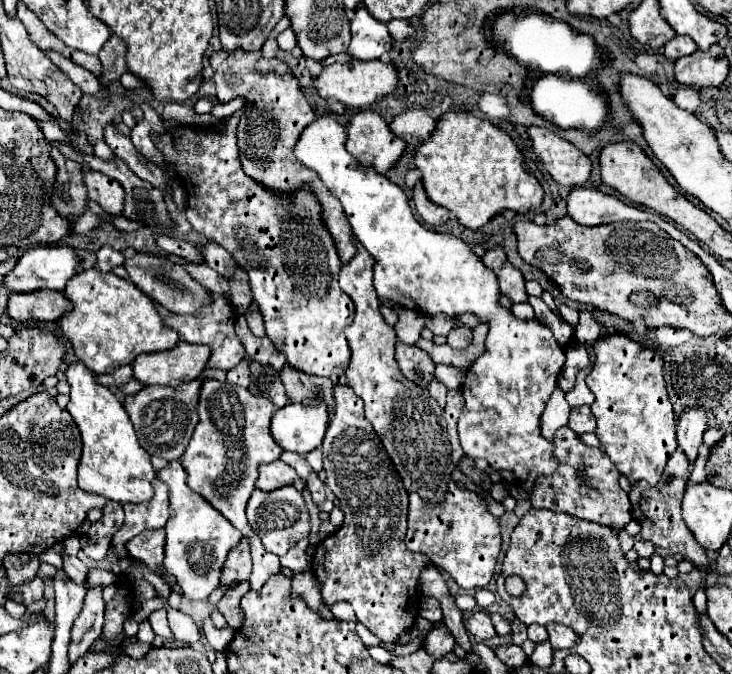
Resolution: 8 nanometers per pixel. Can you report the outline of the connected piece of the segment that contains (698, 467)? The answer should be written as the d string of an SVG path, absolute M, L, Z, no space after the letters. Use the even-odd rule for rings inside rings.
M698 456L696 462L692 464L692 474L690 474L690 482L704 482L706 480L706 470L704 470L704 458Z

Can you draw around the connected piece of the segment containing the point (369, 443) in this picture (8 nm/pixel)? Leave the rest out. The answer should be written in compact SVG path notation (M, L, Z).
M336 386L336 414L326 430L322 452L324 452L324 470L326 470L326 484L332 488L336 498L340 500L340 508L344 512L344 524L324 538L316 546L316 554L312 558L312 572L316 574L324 602L350 602L356 618L364 624L372 634L376 634L382 642L394 642L404 630L410 630L416 622L418 614L418 578L424 568L432 562L424 554L410 552L404 546L406 534L406 514L408 514L408 492L402 486L402 480L390 462L378 434L372 430L372 424L364 416L364 404L354 394L350 386Z

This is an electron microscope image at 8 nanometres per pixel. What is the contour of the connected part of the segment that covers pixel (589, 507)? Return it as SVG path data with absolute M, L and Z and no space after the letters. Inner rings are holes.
M566 426L554 434L554 444L556 444L556 458L560 458L560 470L558 474L550 474L548 478L540 478L540 482L536 482L532 490L534 508L568 512L574 518L598 522L598 524L622 530L632 520L632 514L630 514L628 494L618 486L620 472L616 470L616 466L606 458L606 454L600 448L590 448L582 444L576 438L576 434ZM580 464L584 464L584 474L588 474L588 482L592 482L598 490L588 490L586 486L580 486L576 482L576 470Z

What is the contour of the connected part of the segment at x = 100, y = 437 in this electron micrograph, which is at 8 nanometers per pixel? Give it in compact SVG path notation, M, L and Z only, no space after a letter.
M68 366L66 378L72 386L68 412L78 424L84 444L78 464L78 486L84 492L100 494L120 504L148 502L154 496L150 482L156 470L150 464L150 454L140 448L126 410L106 386L94 380L94 374L86 366Z

